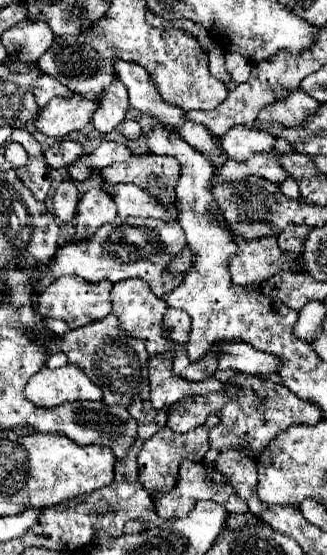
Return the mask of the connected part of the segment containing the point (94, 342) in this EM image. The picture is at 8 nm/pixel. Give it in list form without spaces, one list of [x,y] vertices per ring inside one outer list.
[[[106,315],[100,321],[94,321],[92,325],[80,327],[80,329],[70,329],[64,335],[56,335],[54,339],[46,339],[42,343],[42,349],[48,355],[54,353],[66,353],[68,363],[78,365],[82,371],[86,371],[86,375],[90,373],[90,379],[104,391],[102,401],[106,405],[124,405],[130,415],[136,419],[138,423],[138,435],[134,445],[128,449],[124,459],[116,459],[114,463],[114,473],[116,477],[122,479],[132,479],[138,475],[138,465],[136,465],[136,455],[140,451],[140,445],[144,445],[144,441],[148,437],[152,437],[156,431],[160,431],[166,425],[166,417],[168,411],[156,411],[150,403],[150,379],[148,379],[148,351],[144,347],[144,341],[124,333],[124,329],[120,327],[120,321],[116,315]]]

